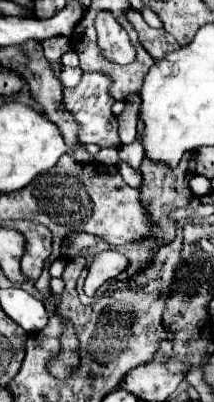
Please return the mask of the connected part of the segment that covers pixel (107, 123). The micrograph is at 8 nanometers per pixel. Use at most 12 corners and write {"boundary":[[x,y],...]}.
{"boundary":[[83,73],[63,89],[77,139],[119,147],[109,77]]}

